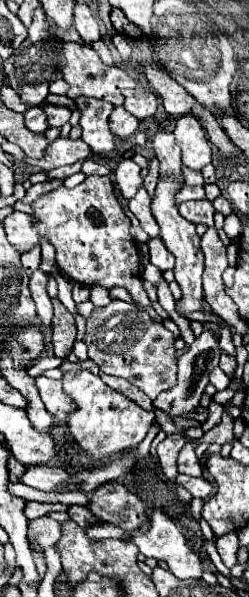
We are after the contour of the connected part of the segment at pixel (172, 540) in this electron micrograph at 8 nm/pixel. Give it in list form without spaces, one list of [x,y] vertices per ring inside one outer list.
[[[154,511],[152,513],[152,521],[148,523],[148,529],[134,529],[134,531],[122,531],[118,529],[118,525],[110,525],[108,521],[98,521],[88,525],[86,535],[90,539],[104,539],[104,537],[118,537],[118,539],[130,539],[144,557],[154,557],[158,561],[164,561],[168,565],[168,569],[178,577],[178,579],[198,579],[202,575],[202,567],[200,567],[200,557],[196,551],[192,551],[192,547],[186,543],[186,537],[178,531],[178,527],[174,525],[174,521],[170,517],[166,517],[162,511]]]

